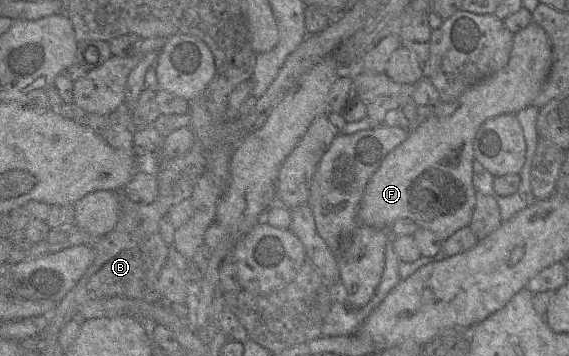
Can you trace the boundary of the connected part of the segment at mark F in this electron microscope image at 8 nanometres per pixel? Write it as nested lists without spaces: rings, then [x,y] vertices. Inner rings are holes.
[[[531,22],[516,33],[505,67],[468,88],[457,100],[450,103],[440,102],[427,120],[409,130],[407,139],[386,155],[365,187],[358,209],[359,221],[372,228],[388,230],[398,219],[410,219],[418,228],[427,229],[442,240],[469,226],[476,203],[473,146],[477,131],[489,118],[502,114],[516,115],[532,105],[549,74],[552,59],[550,39],[541,26]]]

